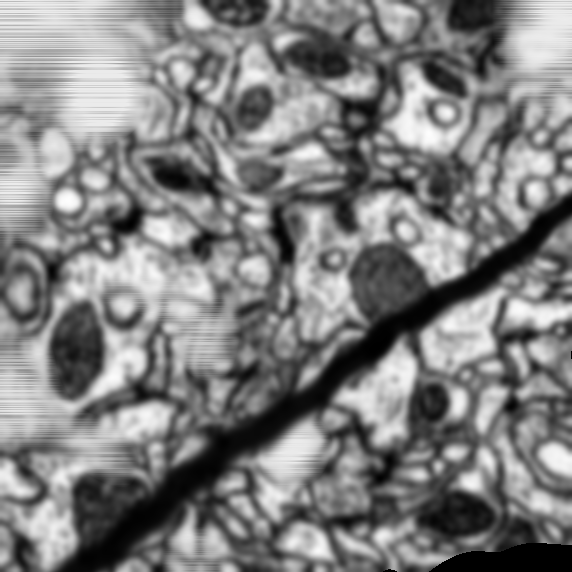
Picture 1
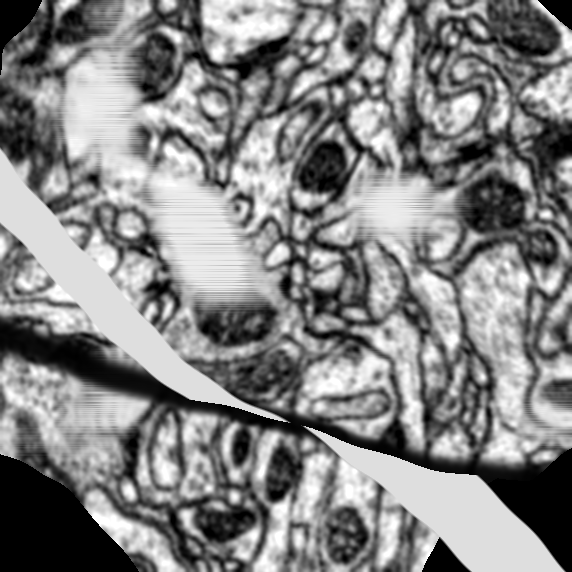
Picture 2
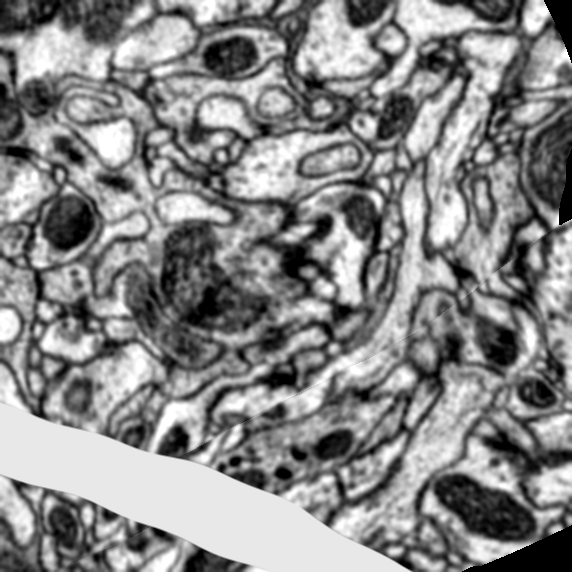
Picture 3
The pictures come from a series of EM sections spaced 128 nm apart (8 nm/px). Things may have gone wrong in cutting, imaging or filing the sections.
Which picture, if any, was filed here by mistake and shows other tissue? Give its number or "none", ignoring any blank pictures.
none

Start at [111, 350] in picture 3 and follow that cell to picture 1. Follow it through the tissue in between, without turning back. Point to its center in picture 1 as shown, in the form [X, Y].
[84, 356]

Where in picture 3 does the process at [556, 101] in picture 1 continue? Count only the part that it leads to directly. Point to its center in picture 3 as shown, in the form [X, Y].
[464, 132]

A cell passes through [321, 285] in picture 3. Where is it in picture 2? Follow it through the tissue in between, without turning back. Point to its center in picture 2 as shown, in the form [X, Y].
[326, 284]

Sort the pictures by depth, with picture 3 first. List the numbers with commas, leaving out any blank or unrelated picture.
3, 2, 1

